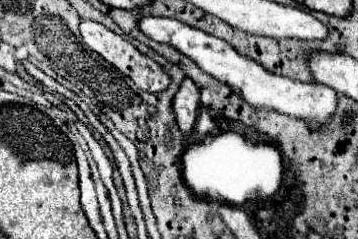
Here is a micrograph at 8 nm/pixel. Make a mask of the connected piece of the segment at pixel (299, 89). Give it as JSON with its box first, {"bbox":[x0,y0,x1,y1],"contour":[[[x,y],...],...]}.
{"bbox":[139,16,337,128],"contour":[[[145,16],[145,18],[139,20],[139,28],[141,28],[143,34],[153,38],[155,42],[171,44],[173,48],[177,48],[179,52],[189,56],[193,62],[197,62],[197,66],[203,72],[207,72],[213,78],[217,78],[219,82],[231,86],[249,104],[269,108],[269,110],[277,110],[277,112],[283,112],[283,114],[291,114],[291,116],[303,118],[307,122],[319,122],[323,128],[337,108],[337,92],[333,88],[323,86],[319,82],[299,82],[299,80],[285,78],[281,74],[269,72],[257,60],[239,54],[225,40],[221,40],[213,34],[207,34],[199,28],[193,28],[185,22],[179,22],[179,20],[173,20],[173,18]]]}

